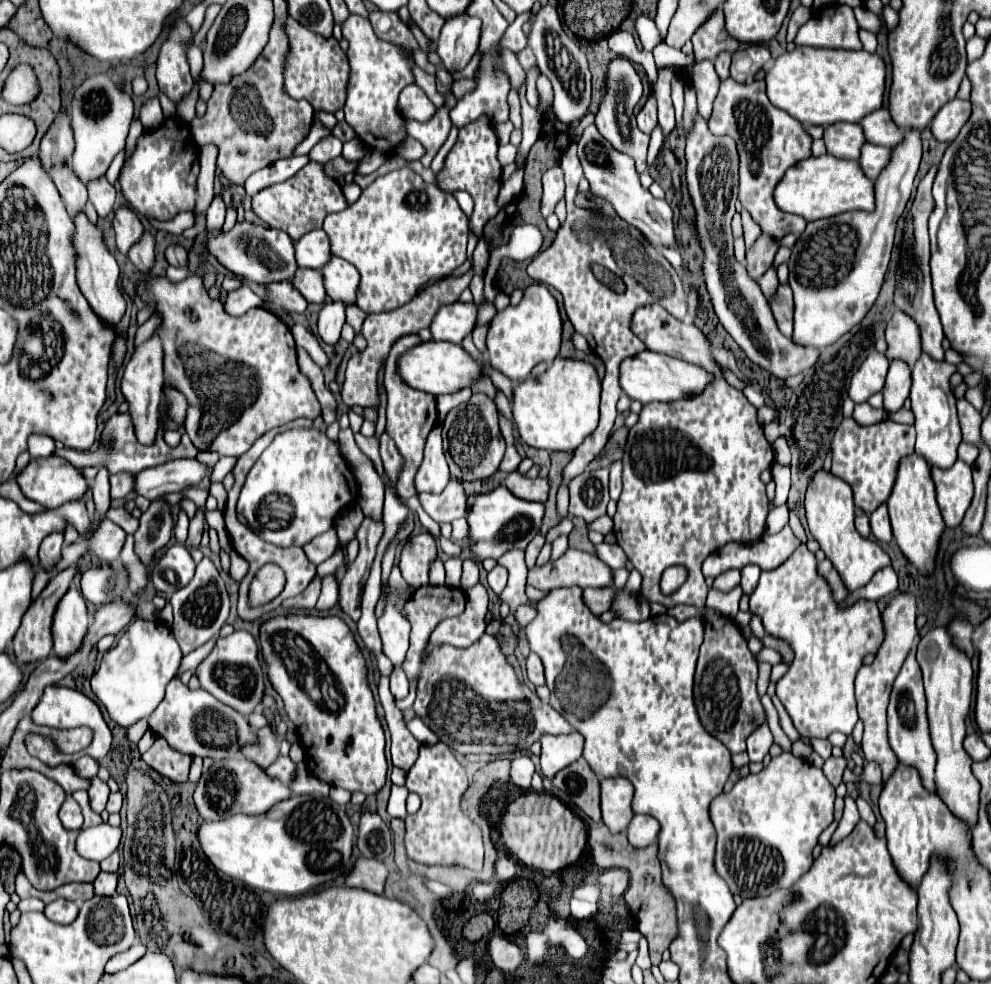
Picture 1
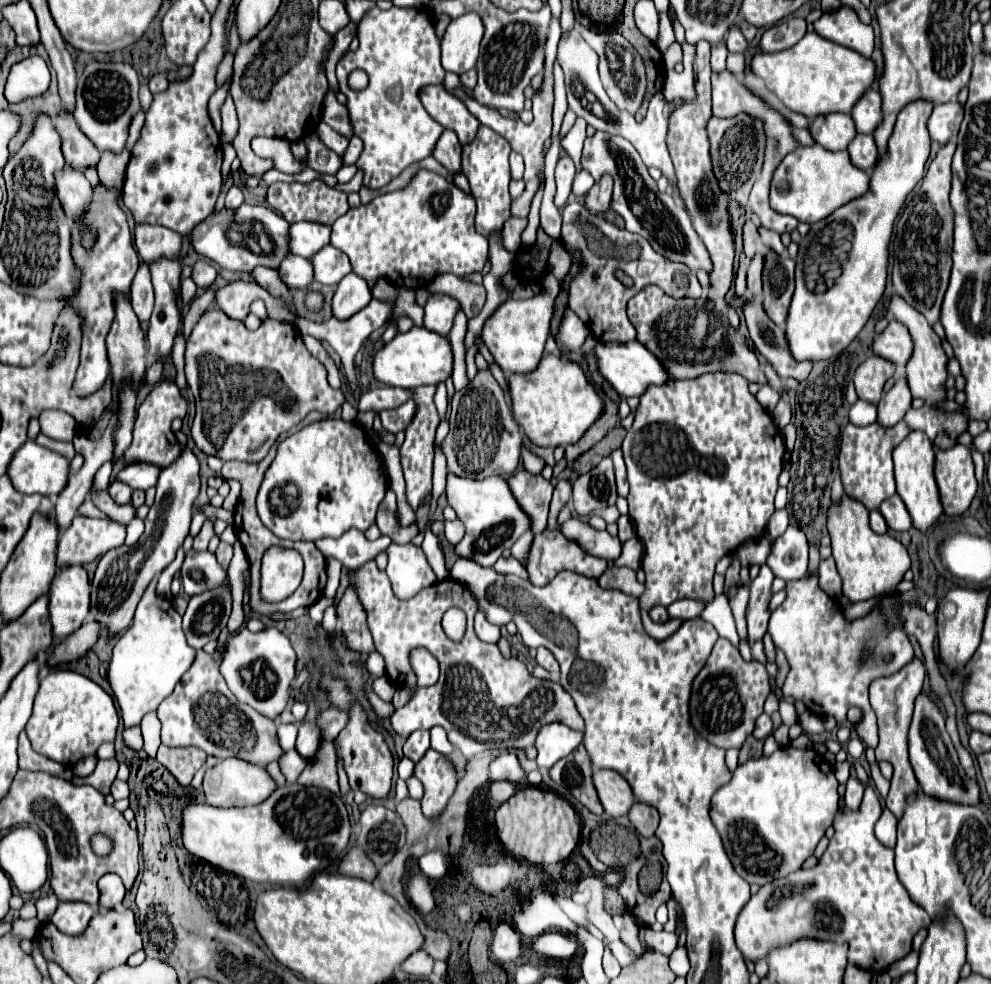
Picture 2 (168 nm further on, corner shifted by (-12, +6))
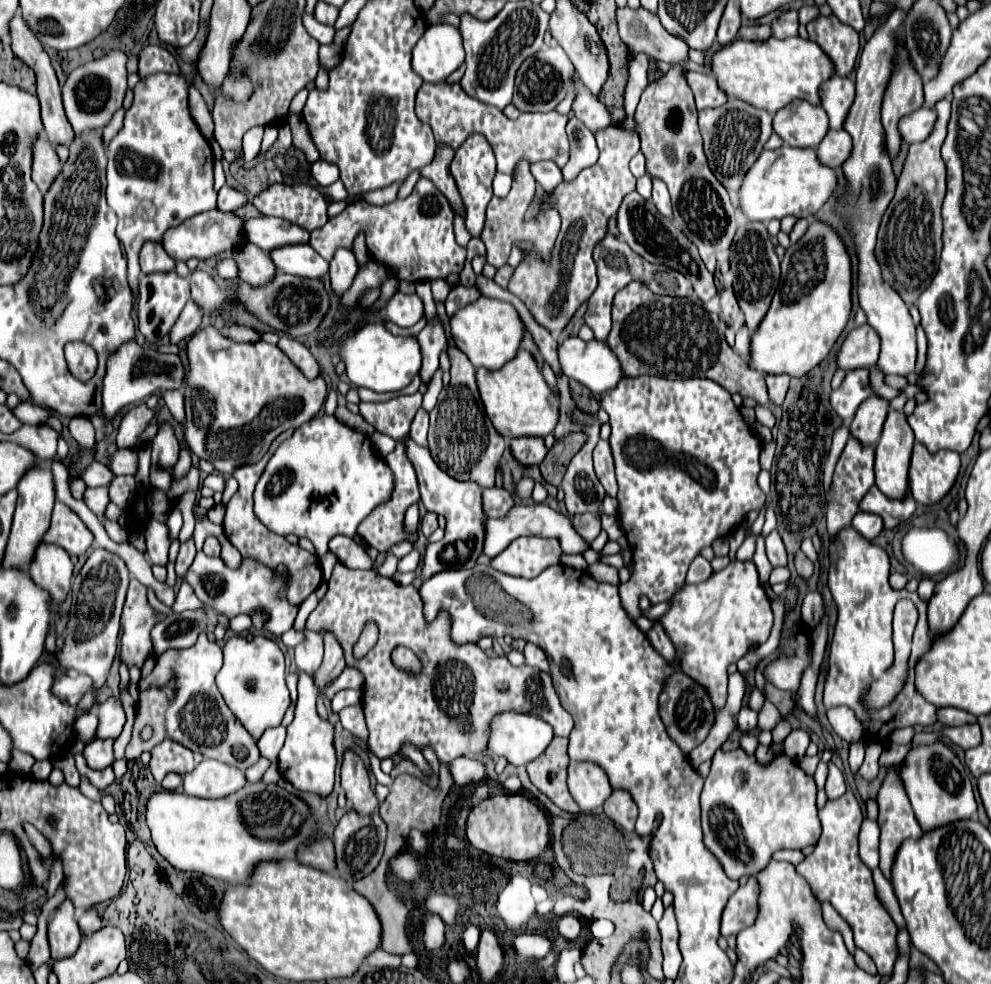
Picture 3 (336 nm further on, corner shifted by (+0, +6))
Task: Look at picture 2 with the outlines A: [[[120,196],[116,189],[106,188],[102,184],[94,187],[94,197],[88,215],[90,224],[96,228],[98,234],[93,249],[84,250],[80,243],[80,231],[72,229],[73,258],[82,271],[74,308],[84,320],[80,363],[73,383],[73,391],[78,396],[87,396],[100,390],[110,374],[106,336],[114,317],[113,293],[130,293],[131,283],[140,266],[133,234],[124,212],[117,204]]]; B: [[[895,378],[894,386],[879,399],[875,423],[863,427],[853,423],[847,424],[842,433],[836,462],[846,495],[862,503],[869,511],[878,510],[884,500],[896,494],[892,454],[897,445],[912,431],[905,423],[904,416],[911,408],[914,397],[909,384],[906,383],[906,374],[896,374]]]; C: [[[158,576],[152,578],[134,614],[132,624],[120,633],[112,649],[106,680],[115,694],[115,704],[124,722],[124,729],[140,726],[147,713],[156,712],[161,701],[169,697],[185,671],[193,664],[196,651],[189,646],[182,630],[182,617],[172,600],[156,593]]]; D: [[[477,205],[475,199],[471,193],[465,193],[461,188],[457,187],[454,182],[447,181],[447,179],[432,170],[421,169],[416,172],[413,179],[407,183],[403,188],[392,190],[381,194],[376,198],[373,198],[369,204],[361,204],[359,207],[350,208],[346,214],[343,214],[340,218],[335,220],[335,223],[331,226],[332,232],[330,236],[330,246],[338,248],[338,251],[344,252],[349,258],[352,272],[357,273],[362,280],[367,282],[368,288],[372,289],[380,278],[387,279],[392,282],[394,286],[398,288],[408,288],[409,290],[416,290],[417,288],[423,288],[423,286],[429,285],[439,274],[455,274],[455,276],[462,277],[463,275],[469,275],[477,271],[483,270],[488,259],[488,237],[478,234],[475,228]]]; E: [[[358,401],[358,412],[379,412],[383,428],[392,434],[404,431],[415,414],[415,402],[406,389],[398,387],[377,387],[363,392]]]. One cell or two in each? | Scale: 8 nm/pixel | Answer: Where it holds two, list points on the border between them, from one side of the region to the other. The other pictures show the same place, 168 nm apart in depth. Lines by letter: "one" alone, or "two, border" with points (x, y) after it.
A: one
B: two, border (877, 420), (886, 426), (892, 426), (900, 419), (903, 420)
C: one
D: one
E: two, border (409, 399), (397, 407), (384, 409), (380, 413)

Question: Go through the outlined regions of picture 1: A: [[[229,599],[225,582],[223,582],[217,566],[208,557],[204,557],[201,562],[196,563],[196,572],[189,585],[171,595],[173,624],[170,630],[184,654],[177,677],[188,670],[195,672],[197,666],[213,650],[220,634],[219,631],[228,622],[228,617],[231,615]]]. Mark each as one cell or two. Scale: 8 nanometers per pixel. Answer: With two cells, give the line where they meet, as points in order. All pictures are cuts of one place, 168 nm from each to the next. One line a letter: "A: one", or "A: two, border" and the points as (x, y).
A: two, border (216, 638), (214, 636), (211, 637), (184, 655)

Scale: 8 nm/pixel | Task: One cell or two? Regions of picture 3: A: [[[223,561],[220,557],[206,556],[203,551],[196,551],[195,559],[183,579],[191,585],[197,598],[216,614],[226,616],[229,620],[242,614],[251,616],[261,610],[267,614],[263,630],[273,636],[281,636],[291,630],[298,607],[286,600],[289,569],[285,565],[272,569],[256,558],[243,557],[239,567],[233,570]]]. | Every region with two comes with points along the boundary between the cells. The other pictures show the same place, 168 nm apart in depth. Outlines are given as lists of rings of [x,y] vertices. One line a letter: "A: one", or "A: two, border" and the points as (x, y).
A: one

